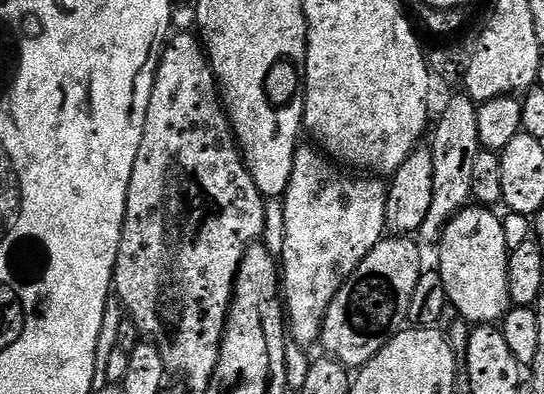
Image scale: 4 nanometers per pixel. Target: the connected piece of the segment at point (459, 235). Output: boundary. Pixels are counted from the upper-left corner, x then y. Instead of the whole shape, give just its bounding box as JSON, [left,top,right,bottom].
[436,205,510,325]

